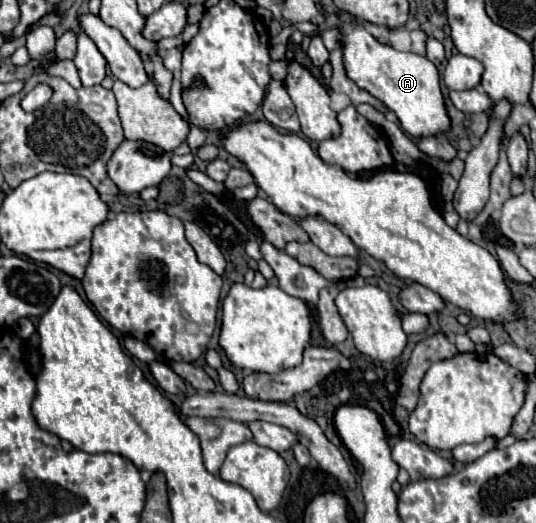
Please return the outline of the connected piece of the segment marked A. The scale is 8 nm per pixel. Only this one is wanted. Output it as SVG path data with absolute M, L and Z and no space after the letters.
M345 23L341 27L339 41L343 43L343 63L347 75L375 99L385 103L397 115L407 135L419 141L423 137L445 135L451 129L451 119L439 89L439 73L427 57L381 45L373 35L355 23Z

